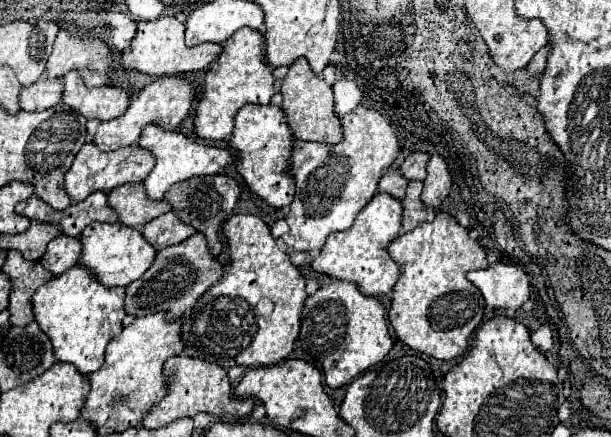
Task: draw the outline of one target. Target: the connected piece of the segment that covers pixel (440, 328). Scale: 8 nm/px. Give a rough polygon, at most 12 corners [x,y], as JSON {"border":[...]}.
{"border":[[439,211],[399,235],[389,321],[411,349],[461,357],[485,309],[479,239]]}

